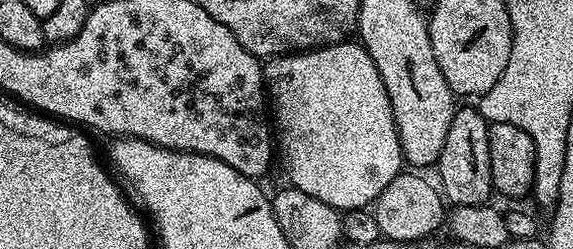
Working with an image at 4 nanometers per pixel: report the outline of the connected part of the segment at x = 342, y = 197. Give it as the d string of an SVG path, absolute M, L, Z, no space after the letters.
M345 41L343 43L332 43L329 47L317 47L311 51L302 51L291 55L277 55L269 58L263 64L264 82L266 84L266 95L270 100L270 111L274 116L274 139L278 144L278 155L284 158L284 167L288 170L287 182L293 187L302 189L302 193L310 193L310 197L318 197L326 205L335 207L337 211L359 211L375 204L376 199L402 173L405 166L400 134L394 121L394 113L390 105L390 97L386 93L386 85L370 57L370 53L359 42Z

